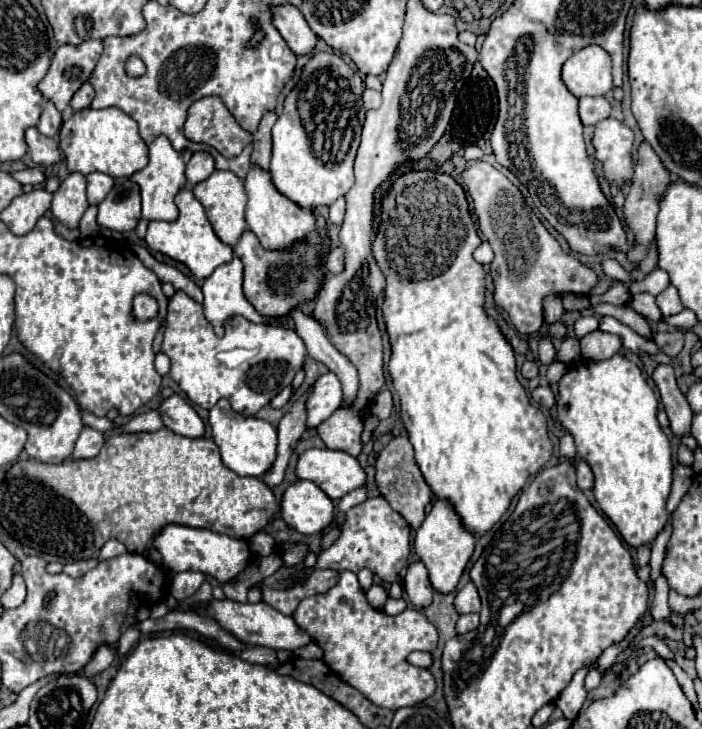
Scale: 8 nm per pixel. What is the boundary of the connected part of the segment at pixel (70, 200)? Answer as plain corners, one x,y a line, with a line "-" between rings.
79,172
69,174
59,190
53,194
51,212
67,228
77,228
89,202
85,196
85,176

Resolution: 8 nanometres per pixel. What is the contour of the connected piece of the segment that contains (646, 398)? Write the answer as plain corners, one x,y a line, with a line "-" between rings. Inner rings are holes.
615,354
603,362
581,360
579,366
569,368
559,380
557,398
559,420
563,428
573,436
577,454
591,466
595,474
593,494
605,516
615,524
621,538
629,546
649,546
655,542
657,534
669,522
667,498
671,492
671,444
657,422
657,398
651,386
641,376
641,370
627,358

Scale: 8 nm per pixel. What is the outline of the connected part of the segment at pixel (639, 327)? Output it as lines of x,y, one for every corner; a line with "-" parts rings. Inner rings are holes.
599,304
595,308
591,308
595,314
601,314
601,316
613,316
617,318
619,322
627,324
629,328
633,328
635,332
639,332
641,336
649,338
651,336
651,328
647,326
645,318
641,314
637,314
635,310
631,310
629,306
613,306
613,304

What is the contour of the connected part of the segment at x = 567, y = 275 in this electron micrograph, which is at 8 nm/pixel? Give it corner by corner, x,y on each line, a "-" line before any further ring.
475,162
469,168
465,168
459,174
459,184
469,192
469,198
473,200
473,210
479,220
479,230
489,240
495,258
491,262
491,276
493,276
493,298
499,308
503,308
509,316
513,326
521,336
537,334
543,326
543,300
545,296
563,296
563,294
575,294
575,296
587,296
599,282
599,276
595,270
581,264
573,254
567,254
559,242
543,228
543,222
535,216
531,206
525,204
519,188
515,192
515,186
509,182
505,174
501,174
497,168
493,168
489,162

